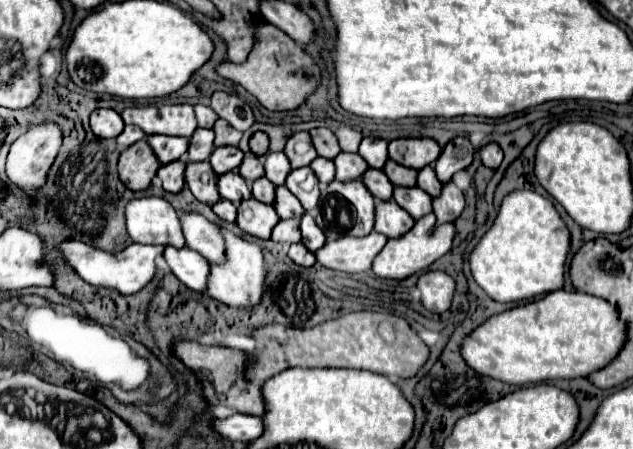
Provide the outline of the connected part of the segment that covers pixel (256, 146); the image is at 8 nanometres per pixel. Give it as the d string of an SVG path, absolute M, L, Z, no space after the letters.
M256 132L250 138L250 150L254 152L254 156L264 156L268 152L268 136L264 132Z

